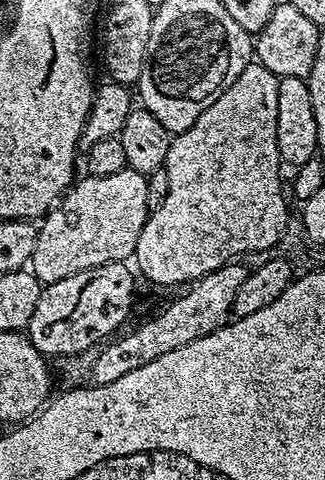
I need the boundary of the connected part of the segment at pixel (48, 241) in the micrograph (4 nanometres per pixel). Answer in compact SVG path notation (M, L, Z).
M129 168L113 176L79 177L61 202L41 219L42 227L37 227L28 266L39 282L49 284L100 264L126 262L148 217L146 179L147 175Z

